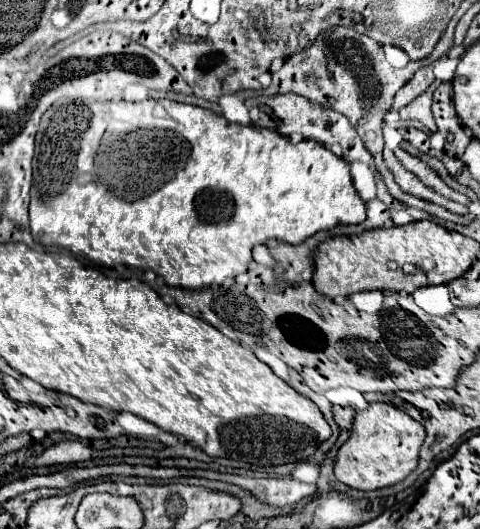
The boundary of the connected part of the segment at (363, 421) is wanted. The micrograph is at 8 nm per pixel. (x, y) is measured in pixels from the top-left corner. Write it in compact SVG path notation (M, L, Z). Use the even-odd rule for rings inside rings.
M371 403L367 411L357 411L351 437L343 443L335 459L335 477L359 491L375 491L403 481L419 461L419 447L425 441L425 427L387 403Z

